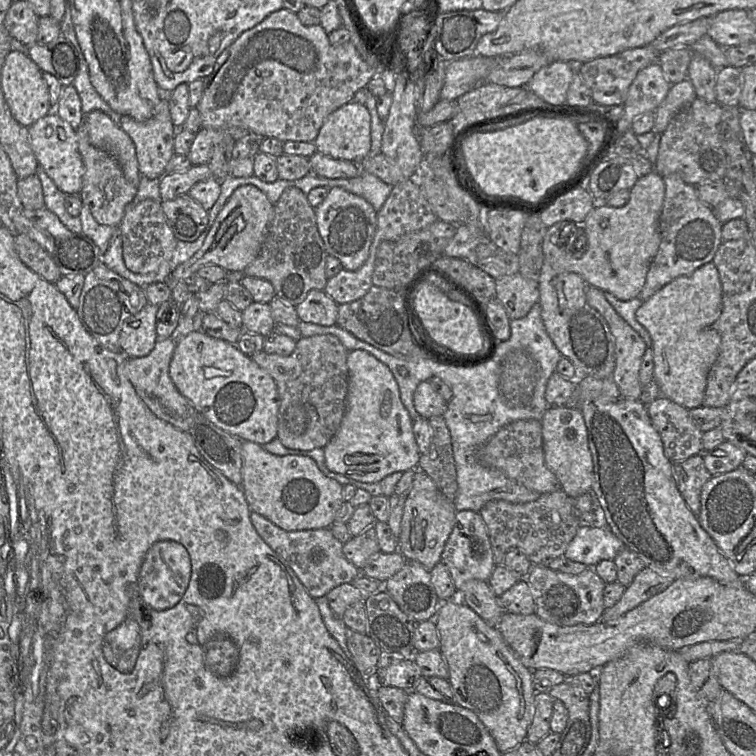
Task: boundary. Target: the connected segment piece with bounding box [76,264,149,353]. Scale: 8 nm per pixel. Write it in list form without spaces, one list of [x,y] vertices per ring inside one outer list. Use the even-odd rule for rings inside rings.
[[[100,264],[85,275],[76,311],[80,321],[91,336],[108,350],[119,353],[121,352],[119,337],[124,323],[148,303],[141,287]]]

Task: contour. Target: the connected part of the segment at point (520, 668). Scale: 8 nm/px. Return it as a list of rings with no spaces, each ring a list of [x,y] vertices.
[[[448,599],[441,603],[435,620],[440,639],[439,651],[444,657],[454,695],[454,704],[472,711],[504,754],[526,740],[533,717],[533,698],[536,693],[532,670],[525,667],[506,643],[499,630],[464,602]]]

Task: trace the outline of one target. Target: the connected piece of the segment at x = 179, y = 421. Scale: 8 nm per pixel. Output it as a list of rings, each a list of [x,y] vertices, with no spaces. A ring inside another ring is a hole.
[[[174,337],[157,340],[155,347],[148,355],[137,358],[126,357],[124,372],[138,396],[153,414],[175,428],[189,432],[198,413],[190,401],[179,392],[169,375],[176,340]]]

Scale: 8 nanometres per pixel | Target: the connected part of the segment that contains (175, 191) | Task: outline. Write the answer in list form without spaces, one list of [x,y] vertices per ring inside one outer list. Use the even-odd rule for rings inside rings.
[[[207,164],[191,166],[187,170],[171,174],[164,174],[160,178],[161,201],[173,200],[176,197],[188,194],[196,183],[212,177]]]

